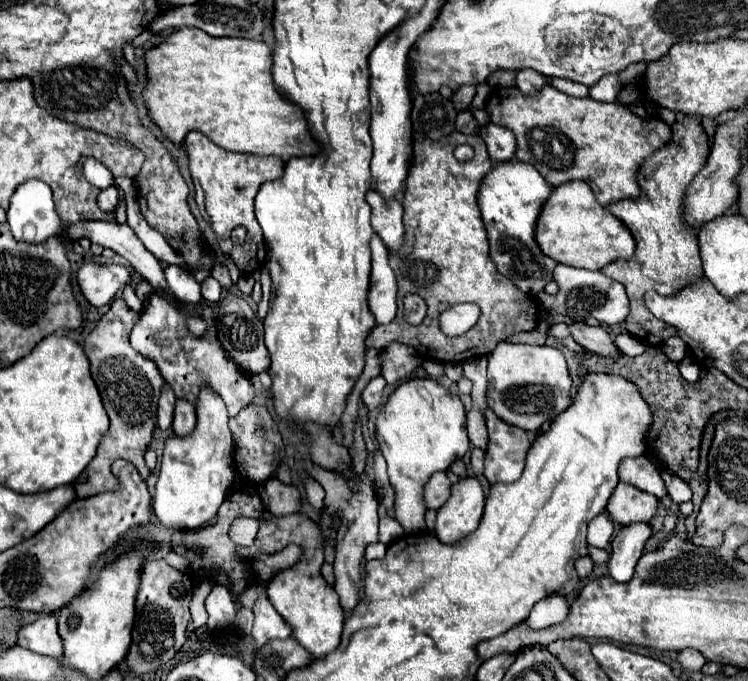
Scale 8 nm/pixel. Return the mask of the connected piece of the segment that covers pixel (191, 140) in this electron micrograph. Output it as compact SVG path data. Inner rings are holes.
M197 130L185 136L185 146L189 154L191 176L199 182L199 186L205 192L205 210L211 216L211 228L217 236L221 250L233 258L233 262L241 272L249 274L261 268L267 258L267 248L261 234L261 226L253 214L253 200L263 182L283 176L285 162L279 156L255 156L255 154L229 152L217 146L215 142L211 142L203 132L197 132ZM235 226L247 228L247 242L243 242L241 246L235 246L229 240L229 234Z

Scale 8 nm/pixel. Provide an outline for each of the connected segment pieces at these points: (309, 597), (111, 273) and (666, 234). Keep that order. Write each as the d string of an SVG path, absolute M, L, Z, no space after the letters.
M289 514L281 518L273 518L259 528L257 546L263 546L267 554L279 552L287 544L299 544L303 548L301 560L287 570L281 570L267 586L267 596L273 608L285 618L291 626L293 636L313 658L323 658L331 654L339 646L345 614L339 606L339 596L327 582L321 578L321 564L323 564L323 540L319 526L307 518L305 514Z
M87 262L77 272L77 282L79 282L83 296L95 308L111 304L117 292L123 290L133 280L137 282L141 278L135 274L133 268L127 268L121 264Z
M679 114L677 124L673 126L673 140L657 150L653 156L649 156L639 170L639 186L643 190L639 200L621 200L609 206L611 214L615 214L631 230L637 248L631 260L615 260L603 266L601 272L625 286L631 300L631 312L625 320L627 332L647 346L661 346L667 338L677 336L677 332L673 326L657 320L647 310L647 306L643 304L643 294L647 290L655 290L661 296L673 296L705 276L699 258L695 226L685 222L683 196L689 188L689 182L707 164L709 152L709 138L703 132L699 120L695 116Z

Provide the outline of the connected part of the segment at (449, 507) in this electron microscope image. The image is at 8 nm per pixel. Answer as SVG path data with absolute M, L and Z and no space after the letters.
M463 478L451 488L451 498L439 508L435 532L443 544L455 544L473 532L483 516L485 494L477 478Z

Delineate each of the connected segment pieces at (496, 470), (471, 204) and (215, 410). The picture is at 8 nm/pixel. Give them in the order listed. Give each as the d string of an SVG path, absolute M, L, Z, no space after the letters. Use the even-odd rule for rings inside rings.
M493 410L485 412L489 446L485 452L485 478L495 482L515 482L523 472L525 454L539 432L519 430L499 420Z
M453 132L443 140L431 140L415 134L413 138L413 160L405 180L403 196L403 222L413 224L413 248L403 256L391 256L391 268L395 268L399 282L399 312L393 322L379 324L367 338L367 348L385 348L389 342L403 342L417 350L423 360L439 362L465 362L477 356L489 354L501 340L535 330L539 324L541 308L525 292L519 292L507 276L497 272L489 256L489 240L477 206L479 184L491 170L491 158L479 134L467 136ZM457 144L471 144L475 158L459 162L453 156ZM405 294L419 294L427 302L427 318L419 326L411 326L403 320L403 298ZM459 302L477 302L481 308L479 322L463 336L447 336L439 328L439 316L447 308Z
M207 388L199 394L197 426L193 434L185 438L167 438L161 458L161 472L153 494L153 512L165 528L193 530L217 516L217 510L235 480L233 438L227 420L229 416L223 400Z

